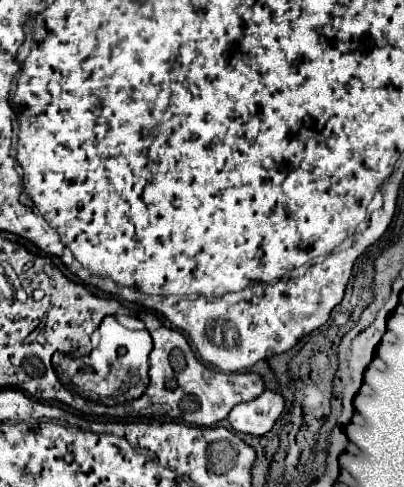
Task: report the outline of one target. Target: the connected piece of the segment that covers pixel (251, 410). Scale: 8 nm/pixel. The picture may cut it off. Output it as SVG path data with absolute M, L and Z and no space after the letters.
M264 390L256 400L242 402L228 414L230 426L240 434L264 436L272 430L276 418L284 410L284 400L272 390Z

